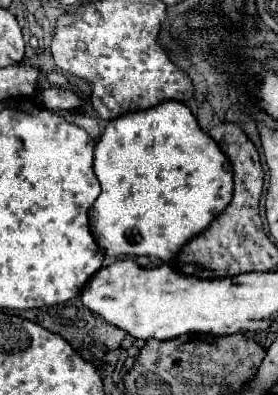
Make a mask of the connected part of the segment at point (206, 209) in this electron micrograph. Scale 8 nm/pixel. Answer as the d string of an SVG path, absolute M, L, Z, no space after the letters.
M167 100L167 102L161 102L153 108L131 112L131 114L117 118L117 120L111 120L109 126L105 128L103 136L99 138L97 146L95 146L95 174L101 182L101 194L91 208L91 232L93 232L93 238L97 240L101 251L105 252L107 256L113 256L113 258L119 258L119 256L155 256L155 258L161 258L163 262L173 264L177 254L181 252L183 244L187 244L191 238L203 234L209 228L209 224L213 222L213 218L219 216L229 206L229 202L233 198L233 168L229 164L229 158L215 144L215 140L199 128L191 110L185 104L173 102L173 100Z

